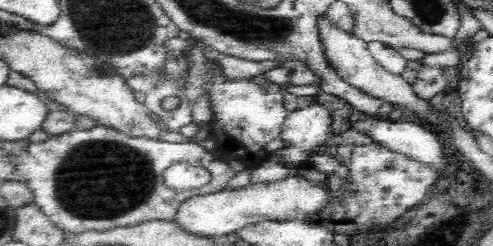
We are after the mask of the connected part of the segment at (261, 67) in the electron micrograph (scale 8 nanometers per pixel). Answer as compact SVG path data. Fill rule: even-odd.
M211 47L207 48L206 56L211 61L216 60L220 62L222 70L224 70L224 74L226 74L228 78L232 78L232 80L234 80L234 78L260 77L268 72L268 70L283 64L275 61L254 62L246 59L239 59L222 54Z

